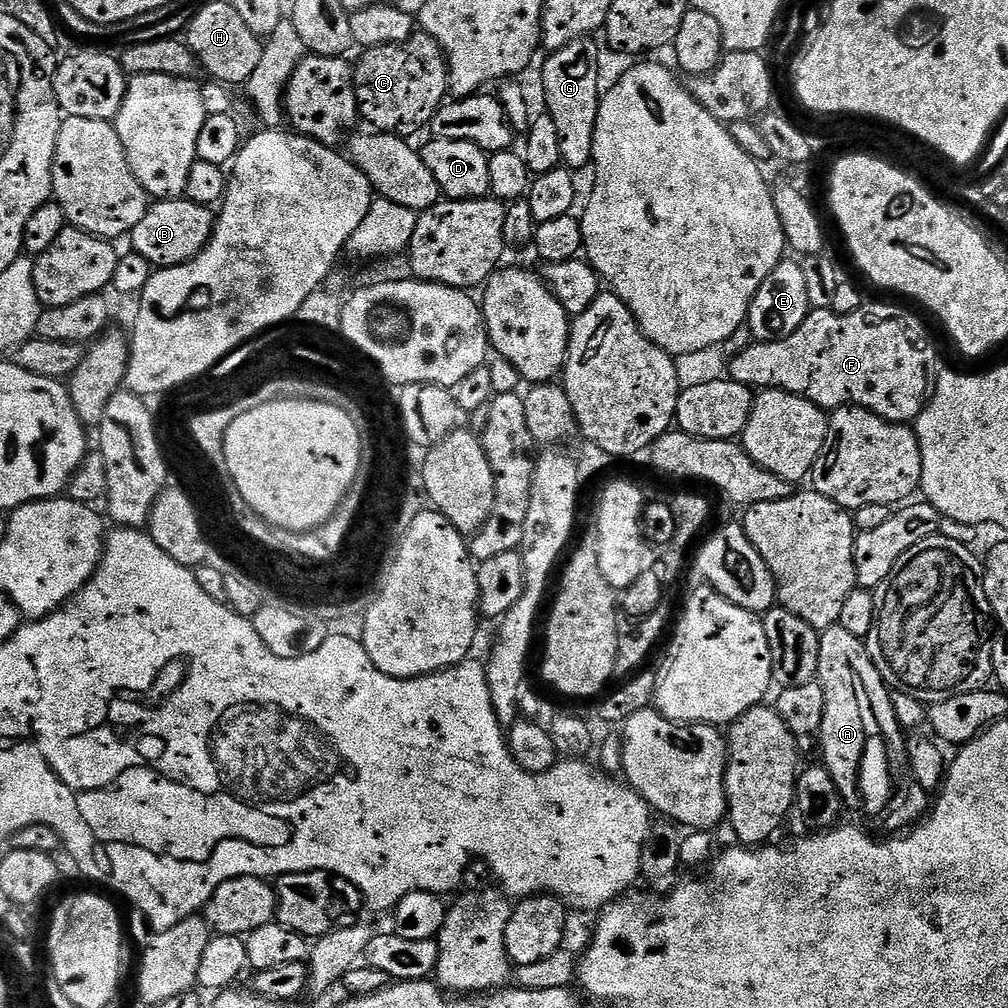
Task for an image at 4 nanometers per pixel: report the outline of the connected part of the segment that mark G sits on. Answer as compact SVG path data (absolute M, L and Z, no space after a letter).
M595 39L575 40L562 50L551 53L542 64L546 88L547 115L558 126L558 139L562 149L563 167L569 170L589 167L592 164L594 130L602 99L600 88L600 48Z

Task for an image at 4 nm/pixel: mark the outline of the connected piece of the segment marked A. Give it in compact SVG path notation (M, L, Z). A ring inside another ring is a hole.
M839 626L820 632L818 683L824 687L826 694L826 710L822 716L822 730L818 741L819 751L824 751L822 763L830 770L830 774L834 774L834 782L840 793L844 795L845 801L856 802L859 801L860 792L864 788L860 774L866 771L866 761L869 758L884 758L888 752L887 746L881 744L887 738L888 732L883 728L884 716L880 713L880 704L889 705L892 701L892 692L869 658L865 641L861 637L850 634L850 630Z

